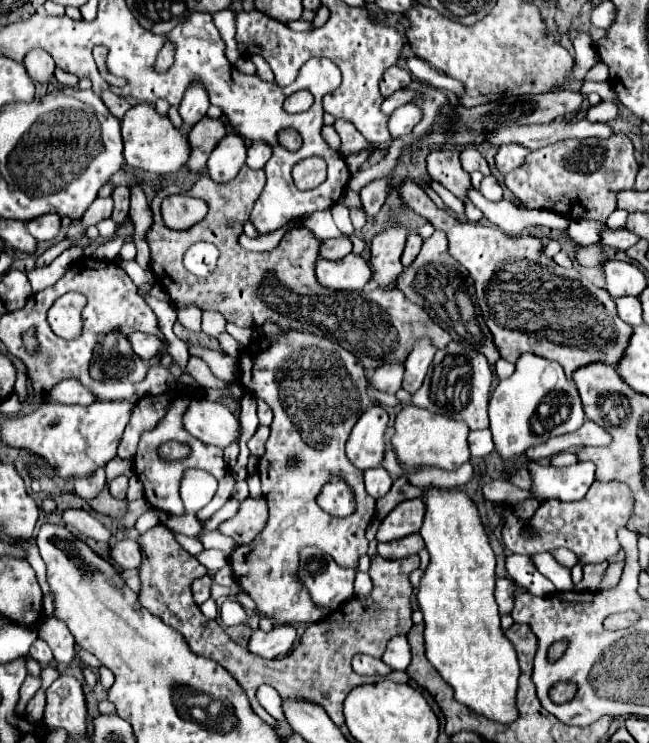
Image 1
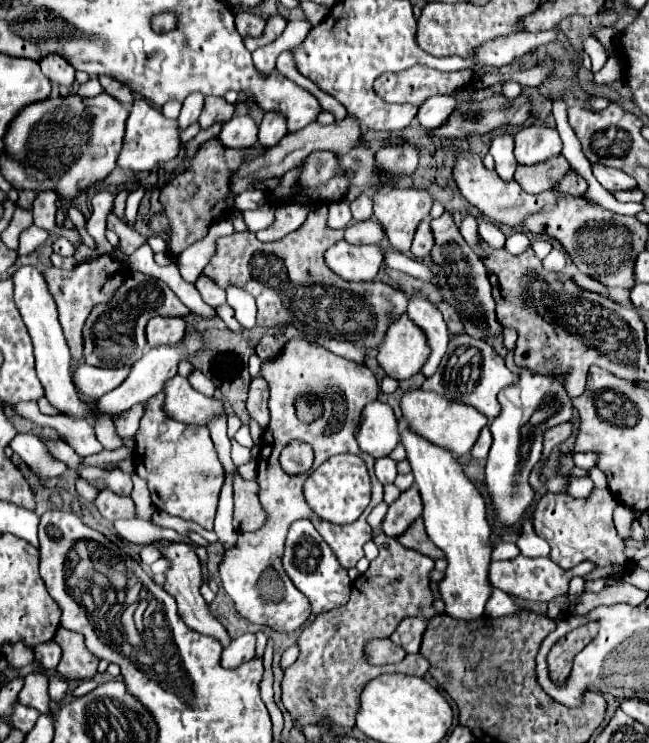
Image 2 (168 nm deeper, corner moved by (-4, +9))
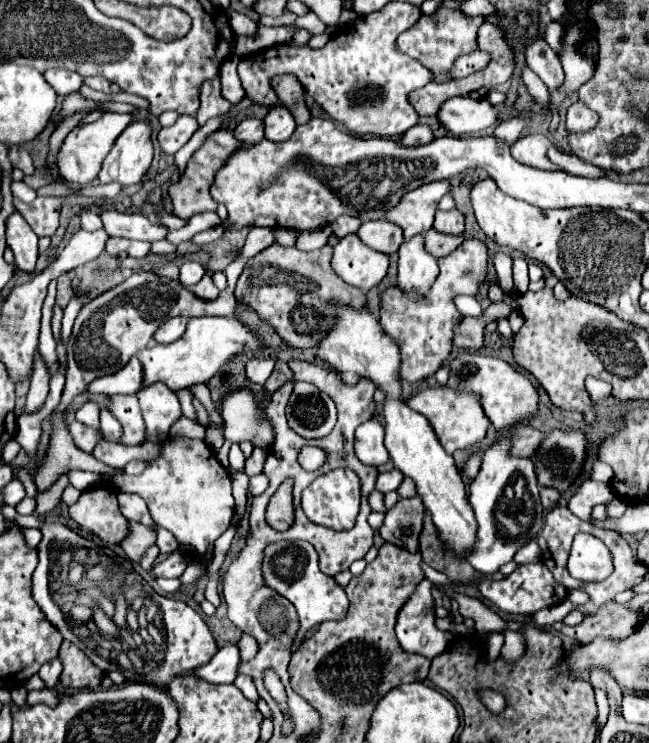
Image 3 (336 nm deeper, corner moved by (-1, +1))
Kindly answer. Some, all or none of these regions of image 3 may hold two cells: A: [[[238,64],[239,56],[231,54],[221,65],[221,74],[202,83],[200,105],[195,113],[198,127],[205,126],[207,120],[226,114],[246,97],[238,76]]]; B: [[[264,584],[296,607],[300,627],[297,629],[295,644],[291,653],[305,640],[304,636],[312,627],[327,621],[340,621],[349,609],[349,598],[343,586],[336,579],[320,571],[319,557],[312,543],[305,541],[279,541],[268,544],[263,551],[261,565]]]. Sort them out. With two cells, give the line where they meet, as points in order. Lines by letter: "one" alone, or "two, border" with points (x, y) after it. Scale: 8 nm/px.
A: two, border (218, 76), (220, 93), (232, 106)
B: one

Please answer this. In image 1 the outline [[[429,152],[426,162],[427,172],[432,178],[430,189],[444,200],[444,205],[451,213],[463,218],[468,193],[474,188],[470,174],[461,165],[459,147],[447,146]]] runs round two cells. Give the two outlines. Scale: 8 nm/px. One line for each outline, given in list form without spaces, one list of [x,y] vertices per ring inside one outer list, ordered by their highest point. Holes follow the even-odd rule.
[[[442,147],[429,150],[427,172],[430,178],[448,189],[463,203],[469,199],[468,193],[474,190],[470,174],[464,171],[460,162],[459,147]]]
[[[431,180],[430,189],[434,190],[441,198],[444,200],[444,205],[448,207],[451,213],[461,218],[464,217],[465,208],[464,205],[458,197],[455,197],[448,189],[445,189],[441,184],[437,183],[435,180]]]

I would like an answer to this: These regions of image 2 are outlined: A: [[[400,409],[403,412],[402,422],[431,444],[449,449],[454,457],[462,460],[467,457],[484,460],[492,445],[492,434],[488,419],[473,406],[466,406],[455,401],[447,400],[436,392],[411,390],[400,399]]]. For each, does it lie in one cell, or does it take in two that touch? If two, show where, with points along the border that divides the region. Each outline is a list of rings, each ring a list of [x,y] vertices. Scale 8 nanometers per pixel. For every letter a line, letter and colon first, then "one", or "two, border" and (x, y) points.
A: two, border (488, 424), (478, 433), (477, 439), (470, 449), (470, 455)

